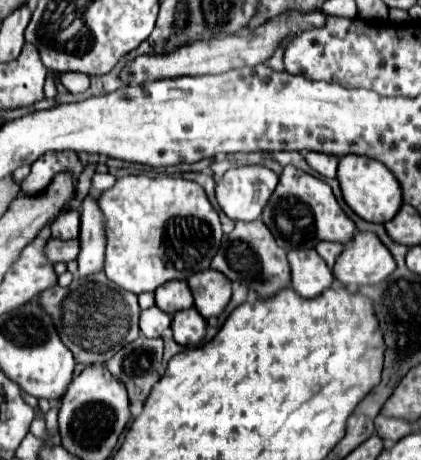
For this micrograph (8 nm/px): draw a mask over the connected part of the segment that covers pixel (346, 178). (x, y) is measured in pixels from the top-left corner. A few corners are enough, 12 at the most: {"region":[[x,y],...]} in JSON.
{"region":[[342,156],[344,202],[384,224],[400,210],[400,184],[372,158]]}

